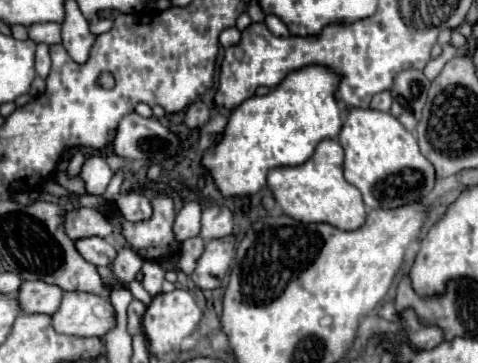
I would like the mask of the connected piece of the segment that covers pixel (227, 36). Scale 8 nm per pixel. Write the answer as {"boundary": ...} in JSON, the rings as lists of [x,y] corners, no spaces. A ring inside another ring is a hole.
{"boundary":[[[226,28],[222,34],[220,34],[220,44],[226,48],[226,46],[232,46],[232,44],[238,44],[240,40],[240,32],[238,28]]]}

